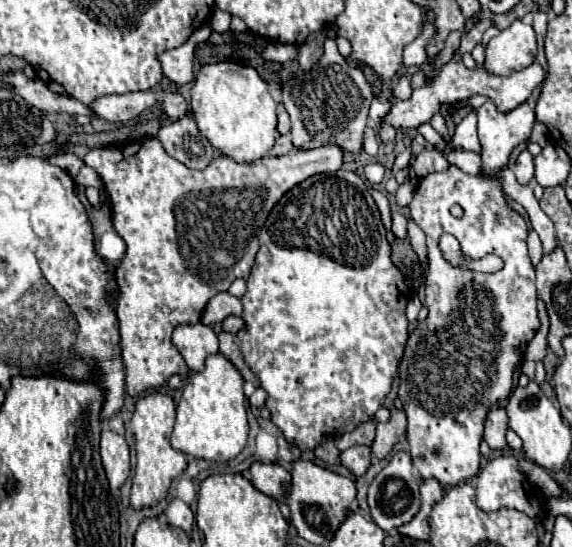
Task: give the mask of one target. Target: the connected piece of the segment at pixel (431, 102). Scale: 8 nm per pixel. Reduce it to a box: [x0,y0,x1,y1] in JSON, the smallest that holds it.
[375,50,545,134]

